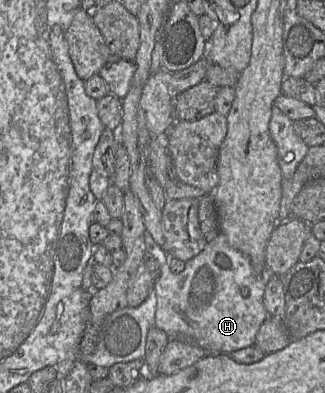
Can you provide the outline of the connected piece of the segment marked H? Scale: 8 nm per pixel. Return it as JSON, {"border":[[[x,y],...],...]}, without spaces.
{"border":[[[219,231],[215,239],[207,243],[197,256],[187,261],[184,271],[178,274],[171,271],[170,256],[165,249],[159,246],[149,233],[145,233],[144,238],[147,254],[156,259],[160,265],[160,275],[154,286],[157,296],[155,327],[165,331],[170,339],[196,344],[205,349],[208,354],[230,354],[255,344],[259,328],[268,317],[263,304],[268,276],[258,275],[250,260],[229,245],[223,232]]]}

